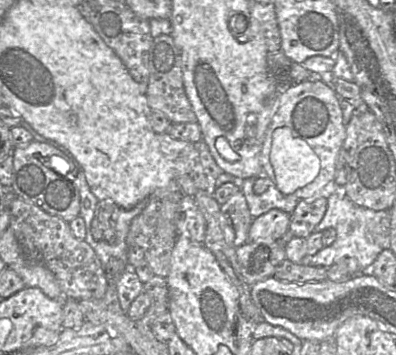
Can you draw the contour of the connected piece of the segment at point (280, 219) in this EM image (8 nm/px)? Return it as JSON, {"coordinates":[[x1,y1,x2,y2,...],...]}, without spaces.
{"coordinates":[[271,209,253,219,248,241,278,240,289,230,289,225,290,214,279,209]]}

